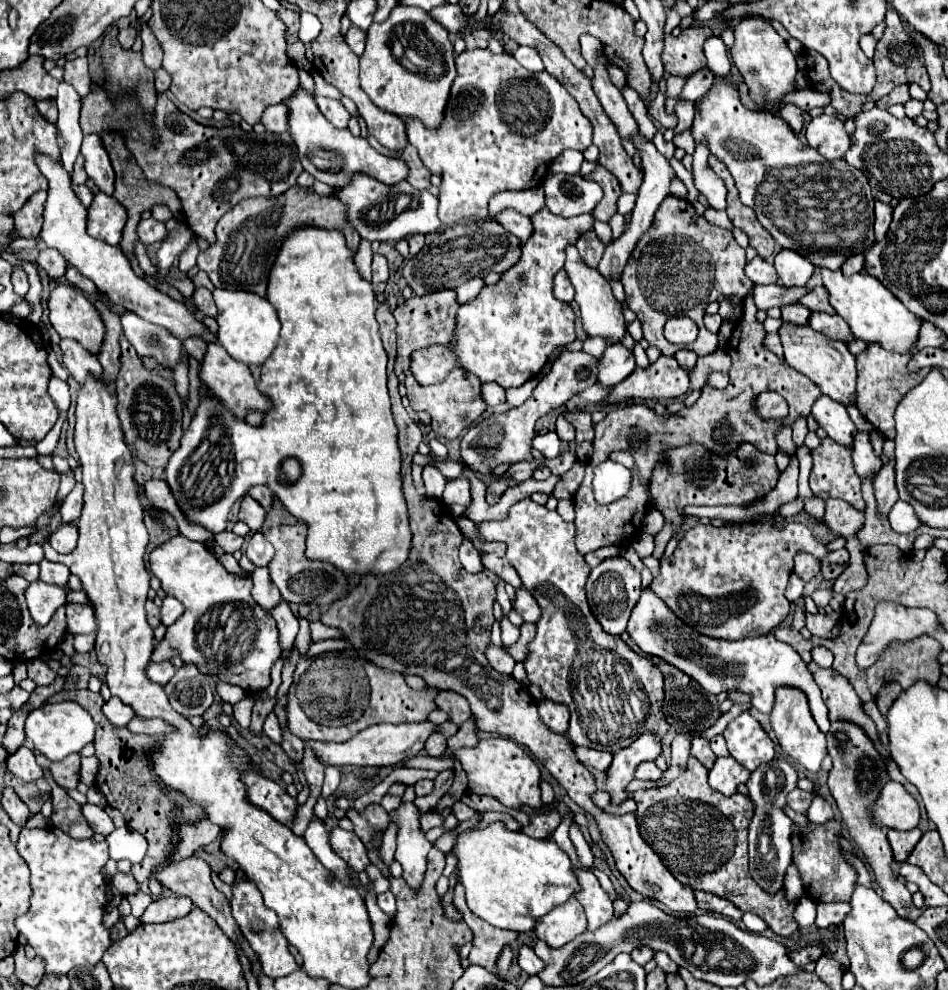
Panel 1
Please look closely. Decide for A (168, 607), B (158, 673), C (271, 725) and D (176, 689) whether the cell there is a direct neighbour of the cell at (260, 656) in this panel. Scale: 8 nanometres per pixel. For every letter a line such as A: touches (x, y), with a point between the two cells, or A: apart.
A: touches (180, 603)
B: touches (160, 661)
C: apart
D: touches (198, 670)

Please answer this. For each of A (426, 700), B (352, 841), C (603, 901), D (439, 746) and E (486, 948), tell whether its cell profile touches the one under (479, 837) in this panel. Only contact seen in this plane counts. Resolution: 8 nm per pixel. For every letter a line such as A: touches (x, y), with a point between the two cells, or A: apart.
A: apart
B: apart
C: touches (577, 882)
D: apart
E: touches (481, 917)

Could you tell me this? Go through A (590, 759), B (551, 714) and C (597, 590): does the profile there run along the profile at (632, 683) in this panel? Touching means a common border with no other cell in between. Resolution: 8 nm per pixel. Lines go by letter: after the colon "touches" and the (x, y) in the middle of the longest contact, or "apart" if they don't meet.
A: touches (592, 748)
B: touches (562, 705)
C: touches (592, 610)

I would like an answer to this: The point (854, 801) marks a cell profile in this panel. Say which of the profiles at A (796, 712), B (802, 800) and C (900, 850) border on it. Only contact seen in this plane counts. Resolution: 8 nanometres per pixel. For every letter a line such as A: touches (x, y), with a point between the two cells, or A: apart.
A: touches (826, 744)
B: apart
C: touches (889, 844)

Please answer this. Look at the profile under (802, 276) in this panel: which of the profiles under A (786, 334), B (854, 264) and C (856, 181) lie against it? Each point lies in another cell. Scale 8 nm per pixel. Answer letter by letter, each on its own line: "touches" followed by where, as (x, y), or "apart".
A: apart
B: apart
C: touches (800, 255)

